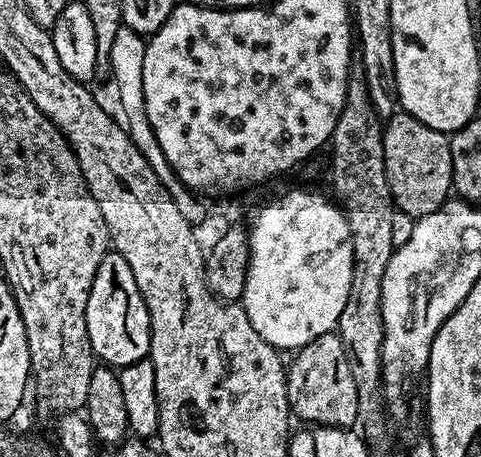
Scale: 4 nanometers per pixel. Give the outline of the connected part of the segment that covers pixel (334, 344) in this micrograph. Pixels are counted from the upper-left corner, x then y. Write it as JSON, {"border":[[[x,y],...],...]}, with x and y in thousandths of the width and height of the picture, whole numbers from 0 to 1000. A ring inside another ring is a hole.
{"border":[[[705,731],[672,733],[644,746],[613,770],[595,803],[599,825],[599,888],[605,906],[626,917],[626,928],[661,934],[711,934],[732,939],[744,926],[744,851],[736,851],[736,816],[728,816],[728,790]]]}

